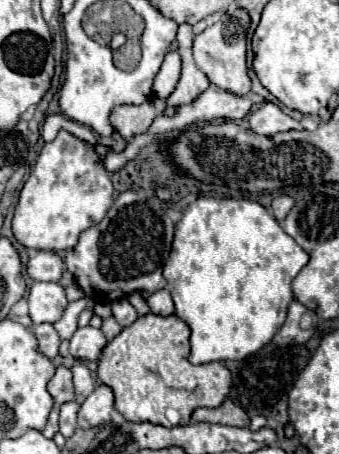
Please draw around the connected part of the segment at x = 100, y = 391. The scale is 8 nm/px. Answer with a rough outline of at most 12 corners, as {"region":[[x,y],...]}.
{"region":[[98,384],[78,410],[80,428],[110,422],[114,394]]}

